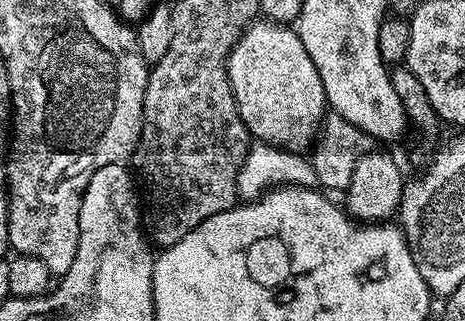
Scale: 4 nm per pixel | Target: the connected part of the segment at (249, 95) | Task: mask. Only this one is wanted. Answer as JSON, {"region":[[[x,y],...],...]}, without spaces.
{"region":[[[265,19],[255,20],[232,47],[226,58],[226,70],[232,95],[236,99],[236,111],[240,111],[240,119],[244,119],[251,138],[290,153],[302,153],[313,146],[322,127],[322,118],[328,112],[326,92],[316,71],[316,63],[312,63],[308,51],[304,51],[304,43],[300,43],[297,32],[290,25],[275,25],[273,21]]]}

